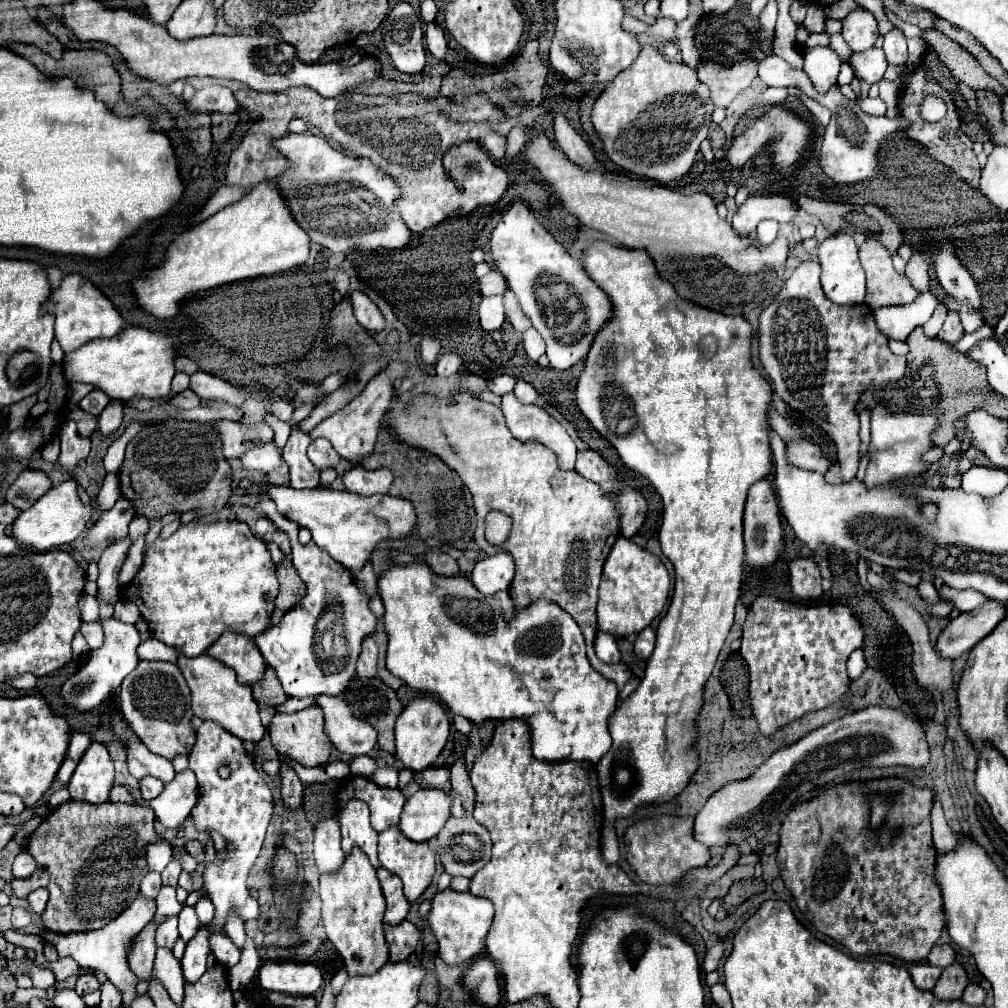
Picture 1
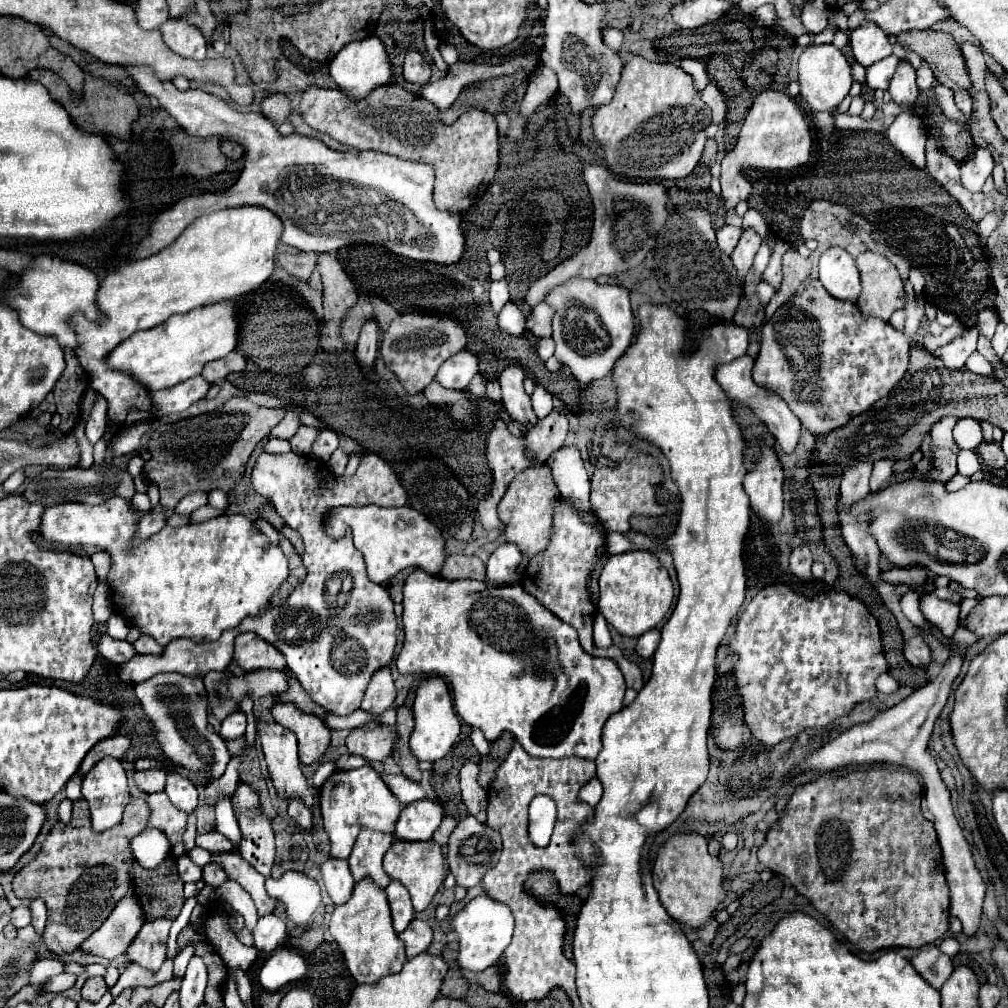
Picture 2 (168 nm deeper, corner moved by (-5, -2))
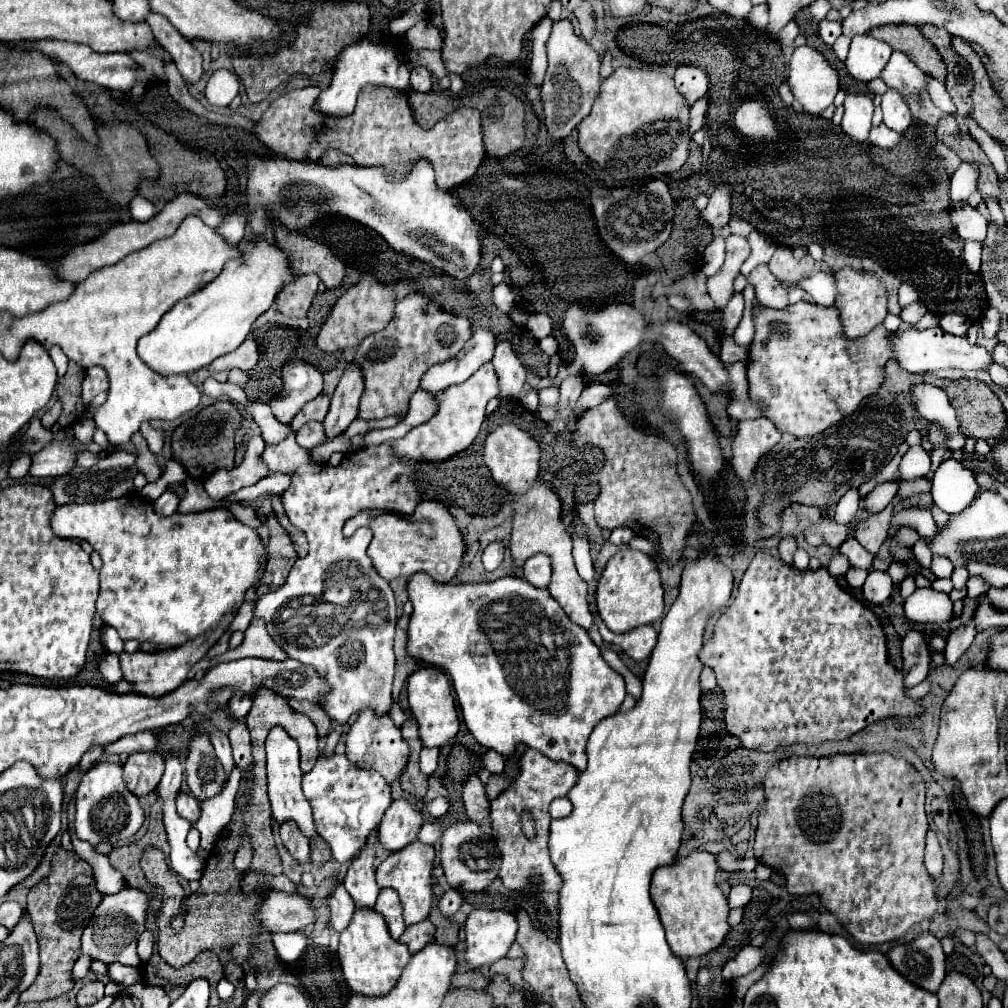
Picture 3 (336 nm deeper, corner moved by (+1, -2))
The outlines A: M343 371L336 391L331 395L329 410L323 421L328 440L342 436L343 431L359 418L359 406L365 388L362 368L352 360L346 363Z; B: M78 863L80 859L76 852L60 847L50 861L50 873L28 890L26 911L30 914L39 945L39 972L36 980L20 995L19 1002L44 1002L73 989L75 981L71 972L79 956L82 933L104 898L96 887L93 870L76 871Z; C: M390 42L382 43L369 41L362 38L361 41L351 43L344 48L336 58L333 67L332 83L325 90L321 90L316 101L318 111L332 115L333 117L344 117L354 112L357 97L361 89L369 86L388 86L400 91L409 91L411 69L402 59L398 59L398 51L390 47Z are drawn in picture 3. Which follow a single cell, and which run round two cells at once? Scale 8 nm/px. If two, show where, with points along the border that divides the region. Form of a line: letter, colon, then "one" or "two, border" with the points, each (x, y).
A: one
B: one
C: one

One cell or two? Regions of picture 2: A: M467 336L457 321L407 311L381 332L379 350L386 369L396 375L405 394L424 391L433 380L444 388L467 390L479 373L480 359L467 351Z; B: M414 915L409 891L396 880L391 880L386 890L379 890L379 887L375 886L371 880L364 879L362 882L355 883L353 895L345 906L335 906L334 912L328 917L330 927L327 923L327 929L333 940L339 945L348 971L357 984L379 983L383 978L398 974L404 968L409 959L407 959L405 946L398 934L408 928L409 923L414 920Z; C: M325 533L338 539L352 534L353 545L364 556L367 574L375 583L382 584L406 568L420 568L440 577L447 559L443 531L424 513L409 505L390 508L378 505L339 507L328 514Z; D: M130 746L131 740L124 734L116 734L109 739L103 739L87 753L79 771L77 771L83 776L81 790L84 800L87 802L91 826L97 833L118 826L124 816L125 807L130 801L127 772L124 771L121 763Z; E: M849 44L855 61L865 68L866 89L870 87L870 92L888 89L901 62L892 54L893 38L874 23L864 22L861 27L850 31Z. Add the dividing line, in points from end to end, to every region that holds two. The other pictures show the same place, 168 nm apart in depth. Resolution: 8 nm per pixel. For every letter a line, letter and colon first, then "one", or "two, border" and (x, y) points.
A: two, border (465, 349), (452, 354), (437, 369), (434, 376), (435, 379)
B: two, border (385, 890), (392, 925), (397, 934)
C: one
D: two, border (120, 760), (113, 756), (103, 757), (83, 776)
E: two, border (891, 54), (878, 60), (865, 68)

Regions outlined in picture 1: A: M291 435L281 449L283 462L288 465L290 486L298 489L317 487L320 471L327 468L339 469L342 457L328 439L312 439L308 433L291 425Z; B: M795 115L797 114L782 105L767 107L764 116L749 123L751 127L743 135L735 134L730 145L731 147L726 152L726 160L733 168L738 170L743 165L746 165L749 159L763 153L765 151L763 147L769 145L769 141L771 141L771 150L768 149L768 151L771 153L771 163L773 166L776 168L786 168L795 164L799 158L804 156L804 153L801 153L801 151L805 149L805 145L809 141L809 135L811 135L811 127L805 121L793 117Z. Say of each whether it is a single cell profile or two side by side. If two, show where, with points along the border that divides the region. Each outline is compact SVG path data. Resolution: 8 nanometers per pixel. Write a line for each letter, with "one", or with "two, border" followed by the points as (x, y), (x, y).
A: two, border (311, 440), (307, 447), (306, 457), (319, 472)
B: one

